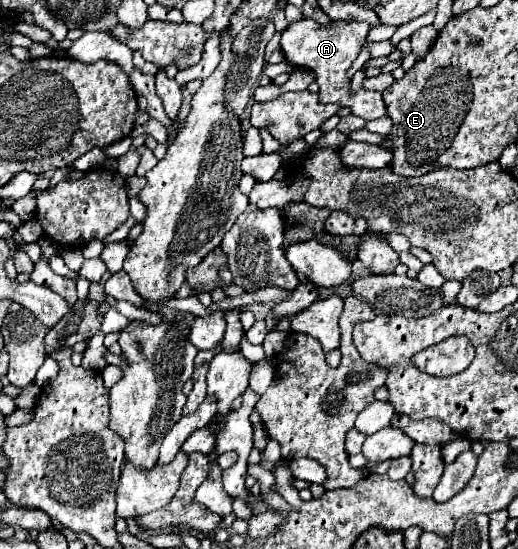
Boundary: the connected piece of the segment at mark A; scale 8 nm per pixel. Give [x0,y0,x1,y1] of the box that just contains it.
[281,17,385,121]

